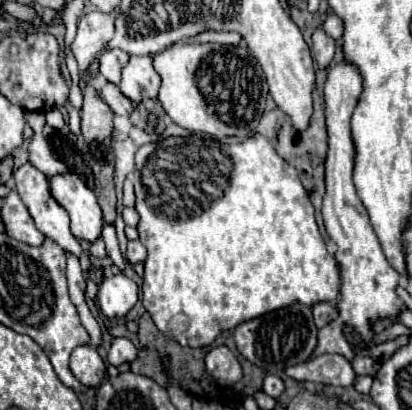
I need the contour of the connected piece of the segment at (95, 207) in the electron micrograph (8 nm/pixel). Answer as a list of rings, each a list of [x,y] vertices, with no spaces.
[[[72,171],[48,177],[50,193],[70,215],[70,231],[76,239],[96,241],[102,231],[102,211],[94,191]]]

